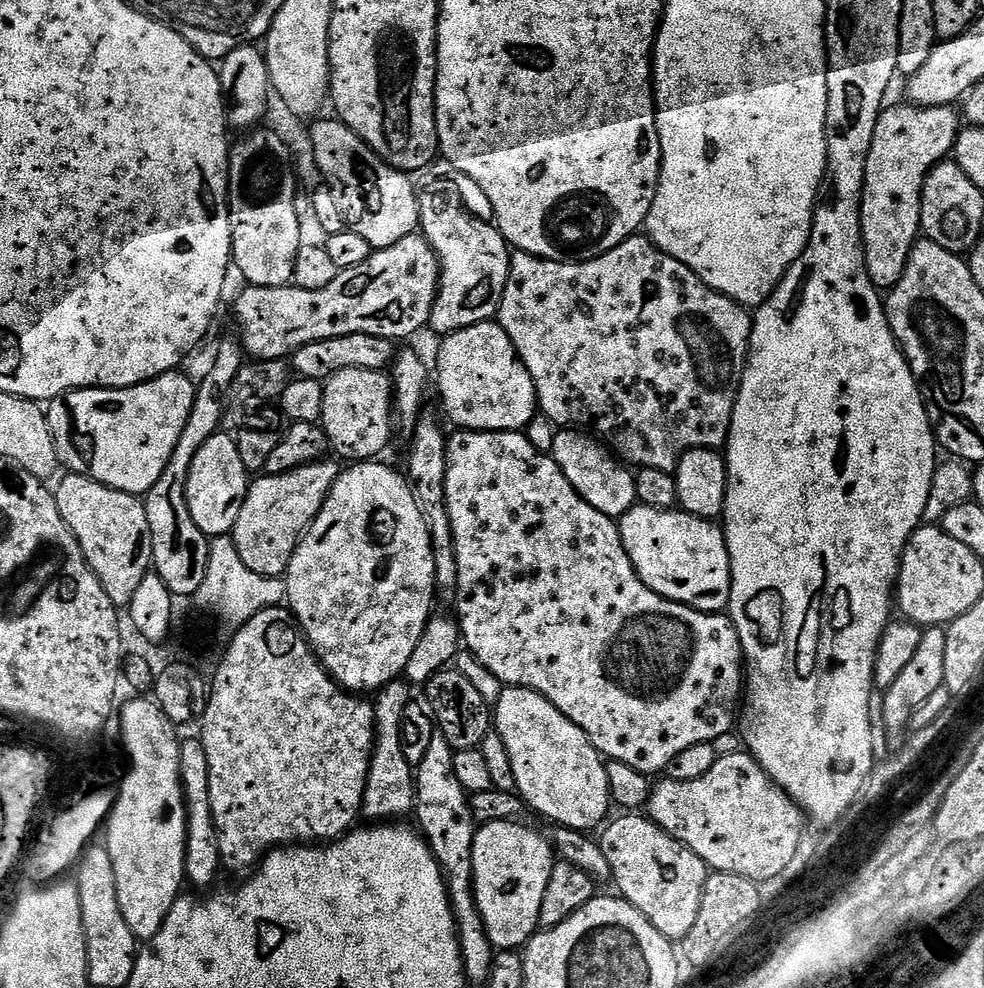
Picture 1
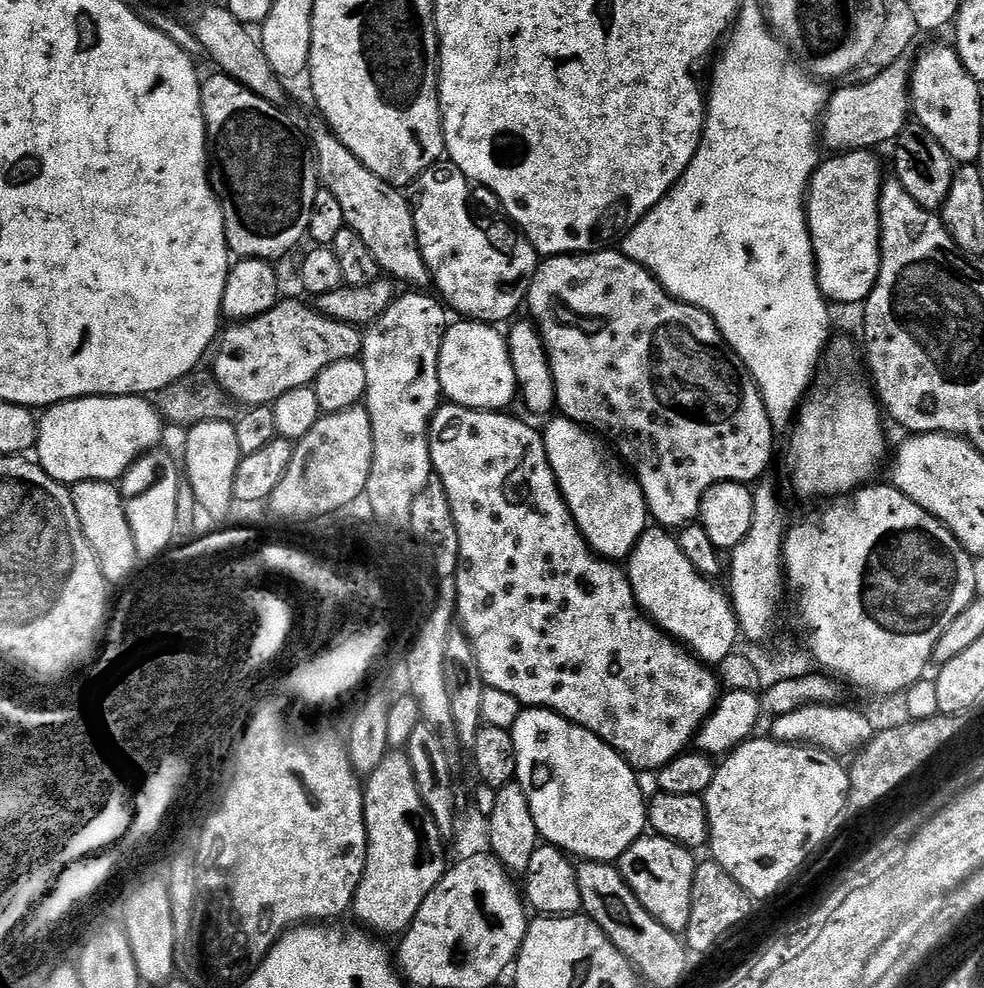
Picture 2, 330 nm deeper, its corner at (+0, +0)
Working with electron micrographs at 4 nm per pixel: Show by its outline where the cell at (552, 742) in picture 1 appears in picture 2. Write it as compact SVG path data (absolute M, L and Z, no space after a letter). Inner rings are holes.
M525 707L510 731L516 755L515 783L525 792L541 841L554 845L569 857L580 856L581 861L616 862L635 840L645 835L649 827L648 806L646 795L636 781L637 769L609 744L548 708Z

